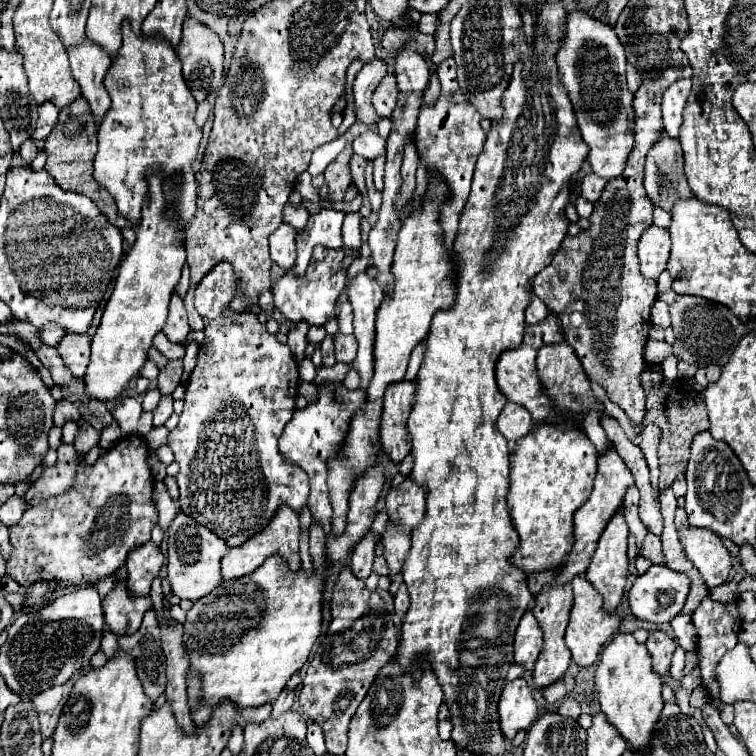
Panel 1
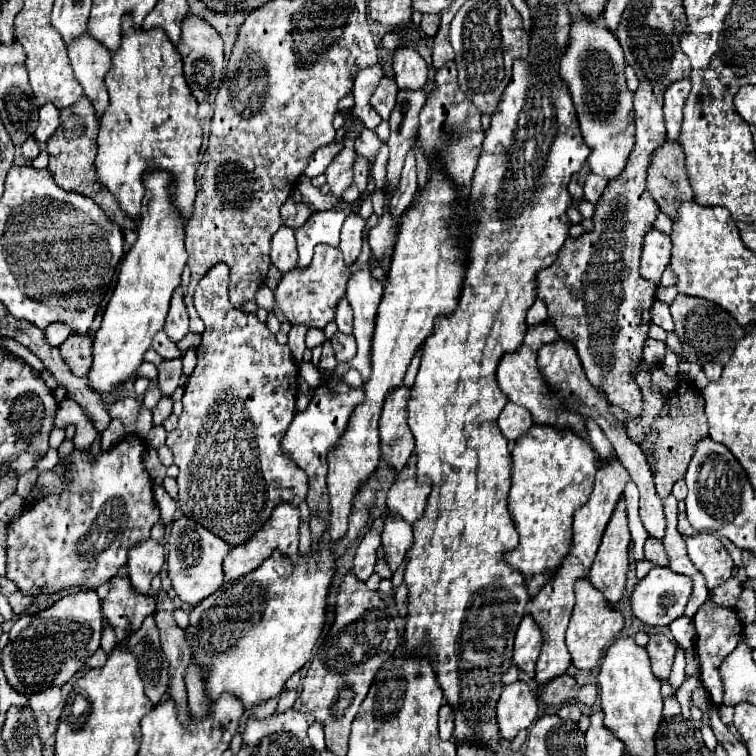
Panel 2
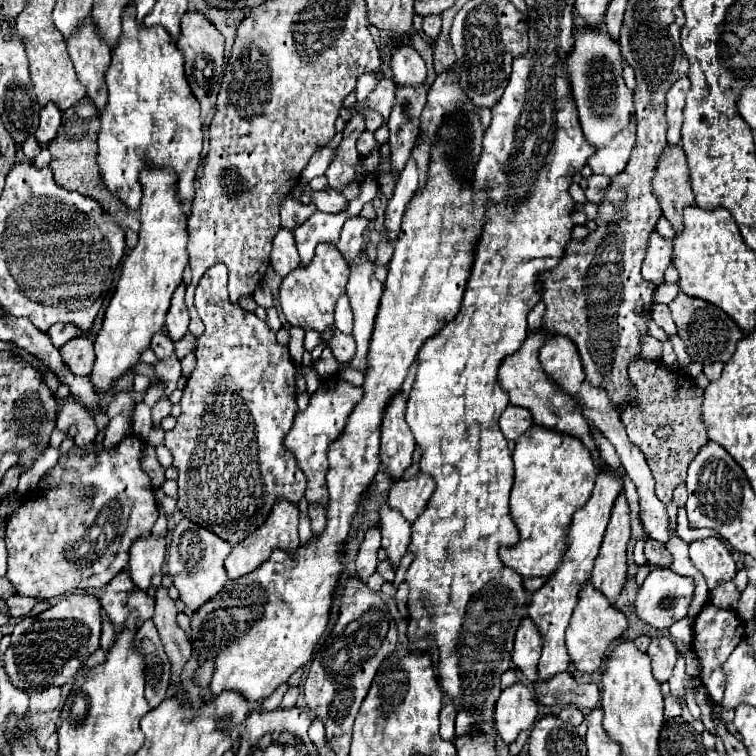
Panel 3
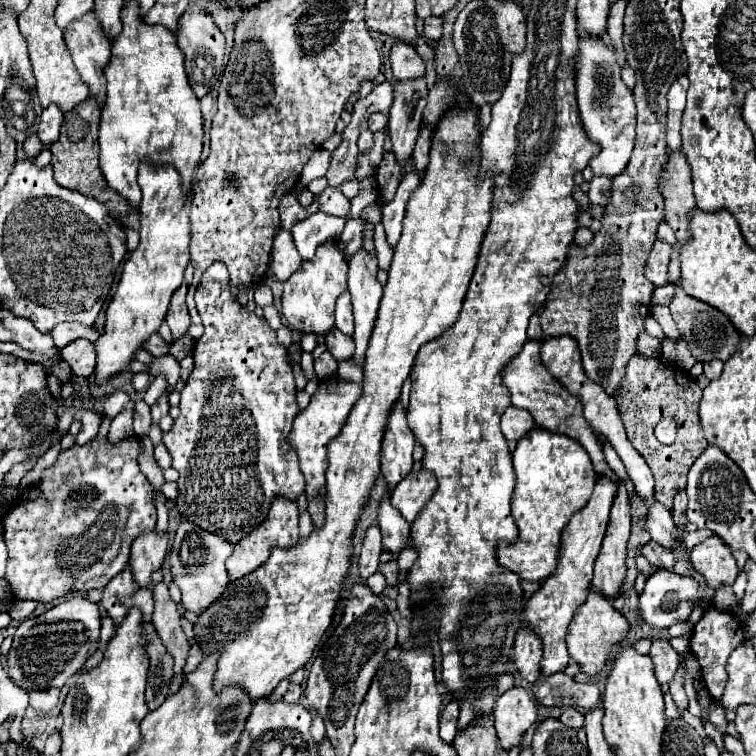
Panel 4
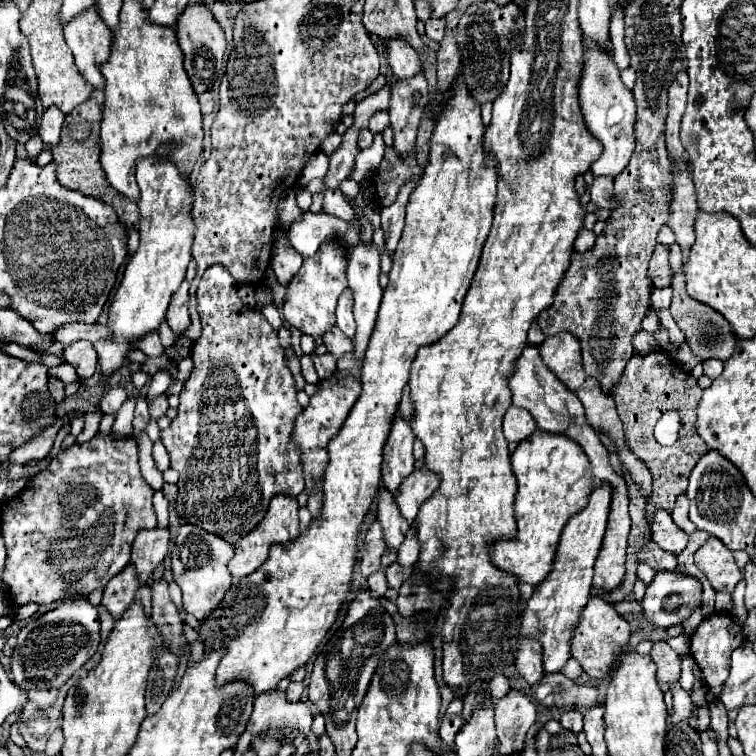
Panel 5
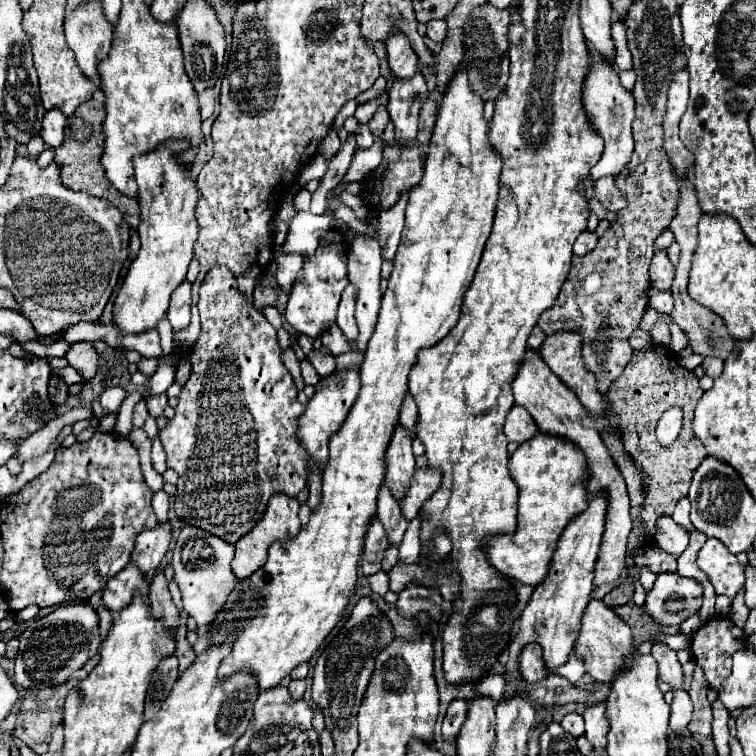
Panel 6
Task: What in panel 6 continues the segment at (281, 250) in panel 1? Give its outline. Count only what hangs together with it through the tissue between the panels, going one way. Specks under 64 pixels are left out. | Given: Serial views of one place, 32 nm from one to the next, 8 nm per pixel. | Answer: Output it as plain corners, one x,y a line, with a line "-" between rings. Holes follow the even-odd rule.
280,252
274,258
276,262
276,280
282,286
284,292
288,292
288,286
296,280
296,274
302,268
302,256
300,254
290,254
290,252

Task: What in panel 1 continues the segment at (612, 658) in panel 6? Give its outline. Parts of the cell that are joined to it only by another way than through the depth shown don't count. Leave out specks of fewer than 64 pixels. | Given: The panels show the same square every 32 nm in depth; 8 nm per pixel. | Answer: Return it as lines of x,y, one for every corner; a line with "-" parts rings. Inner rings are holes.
580,574
574,576
572,580
572,592
574,592
574,606
570,610
570,622
568,622
568,630
564,636
564,642
568,646
568,650
572,652
572,660
578,666
590,666
596,662
600,648
604,644
610,642
610,638
618,632
620,626
620,616
616,614
608,614
602,610
602,602
600,602
600,594
592,588
592,584

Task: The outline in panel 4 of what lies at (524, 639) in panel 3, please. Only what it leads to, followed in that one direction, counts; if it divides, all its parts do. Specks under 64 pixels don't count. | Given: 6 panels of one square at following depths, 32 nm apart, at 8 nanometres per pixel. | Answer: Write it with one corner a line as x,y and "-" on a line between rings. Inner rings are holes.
520,628
514,642
514,664
518,672
534,684
540,678
540,658
542,658
542,642
528,628

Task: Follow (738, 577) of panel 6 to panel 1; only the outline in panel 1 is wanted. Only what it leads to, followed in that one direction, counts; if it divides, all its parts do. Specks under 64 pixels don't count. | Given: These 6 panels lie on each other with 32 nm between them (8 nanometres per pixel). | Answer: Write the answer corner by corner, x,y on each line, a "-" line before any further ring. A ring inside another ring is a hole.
680,506
676,508
676,530
688,560
698,568
698,572
706,580
706,586
720,586
732,568
730,554
720,536
716,536
708,528
688,524
688,514

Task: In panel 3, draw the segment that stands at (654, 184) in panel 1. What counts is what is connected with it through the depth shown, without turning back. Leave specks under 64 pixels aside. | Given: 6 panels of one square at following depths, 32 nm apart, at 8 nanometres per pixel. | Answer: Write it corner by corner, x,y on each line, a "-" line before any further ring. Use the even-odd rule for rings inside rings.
668,144
658,156
652,176
652,192
660,202
662,214
670,220
670,224
674,228
680,226
682,208
694,202
686,156
680,146

